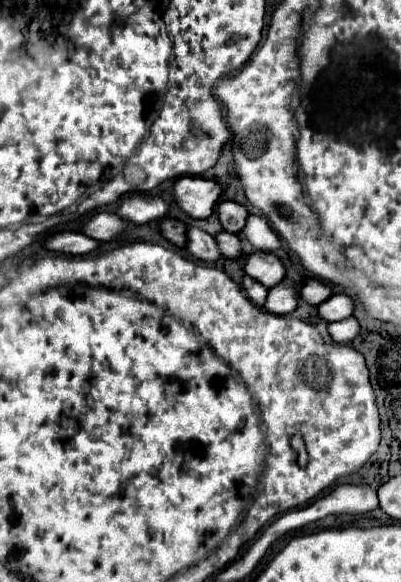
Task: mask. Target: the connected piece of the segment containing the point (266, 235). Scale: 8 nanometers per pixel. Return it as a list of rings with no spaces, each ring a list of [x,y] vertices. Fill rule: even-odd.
[[[249,215],[245,229],[243,229],[247,241],[259,249],[259,251],[277,251],[279,249],[279,237],[275,235],[275,231],[269,227],[267,219],[257,217],[257,215]]]

